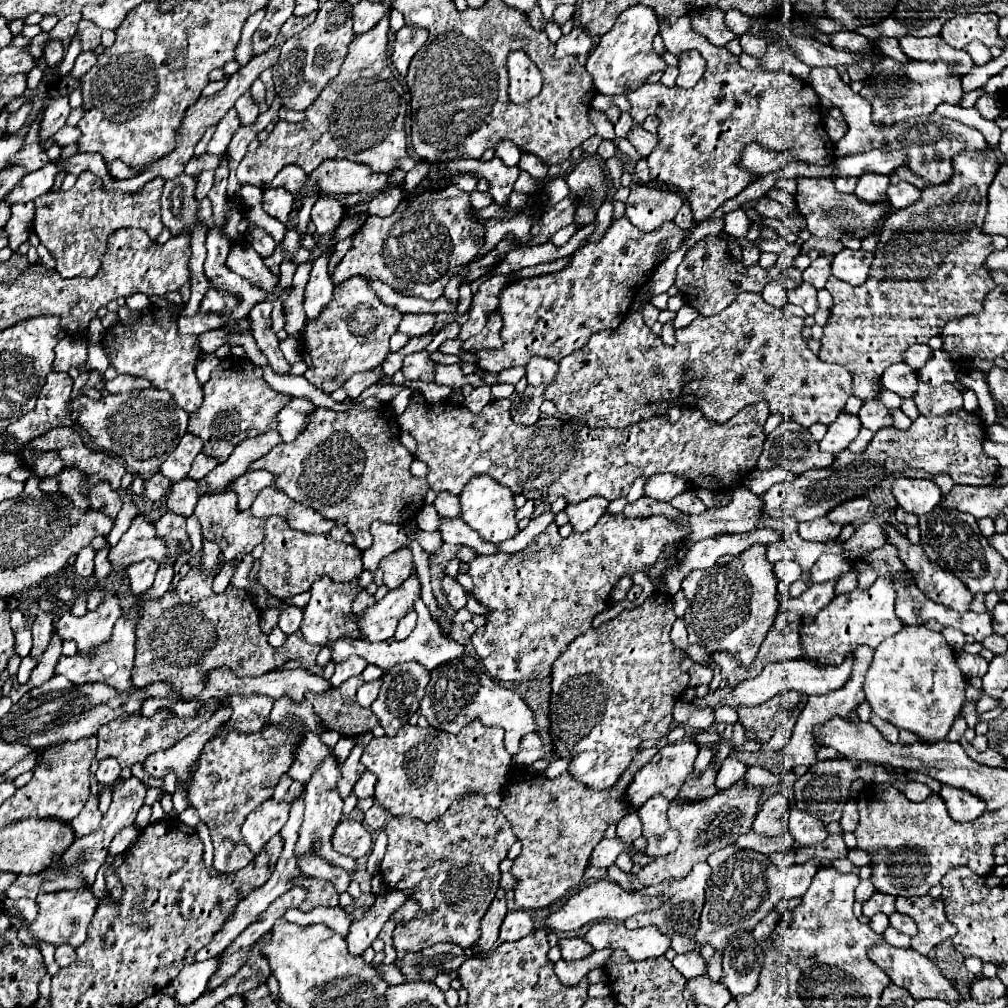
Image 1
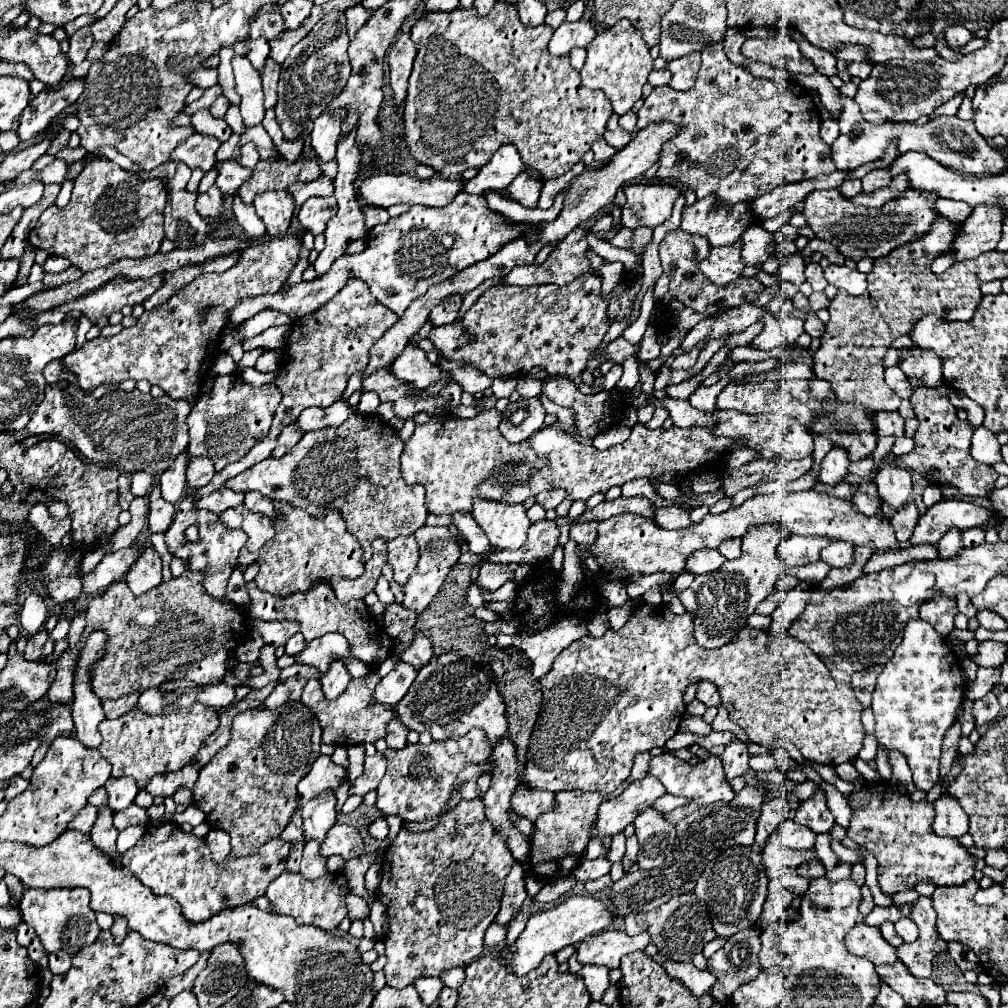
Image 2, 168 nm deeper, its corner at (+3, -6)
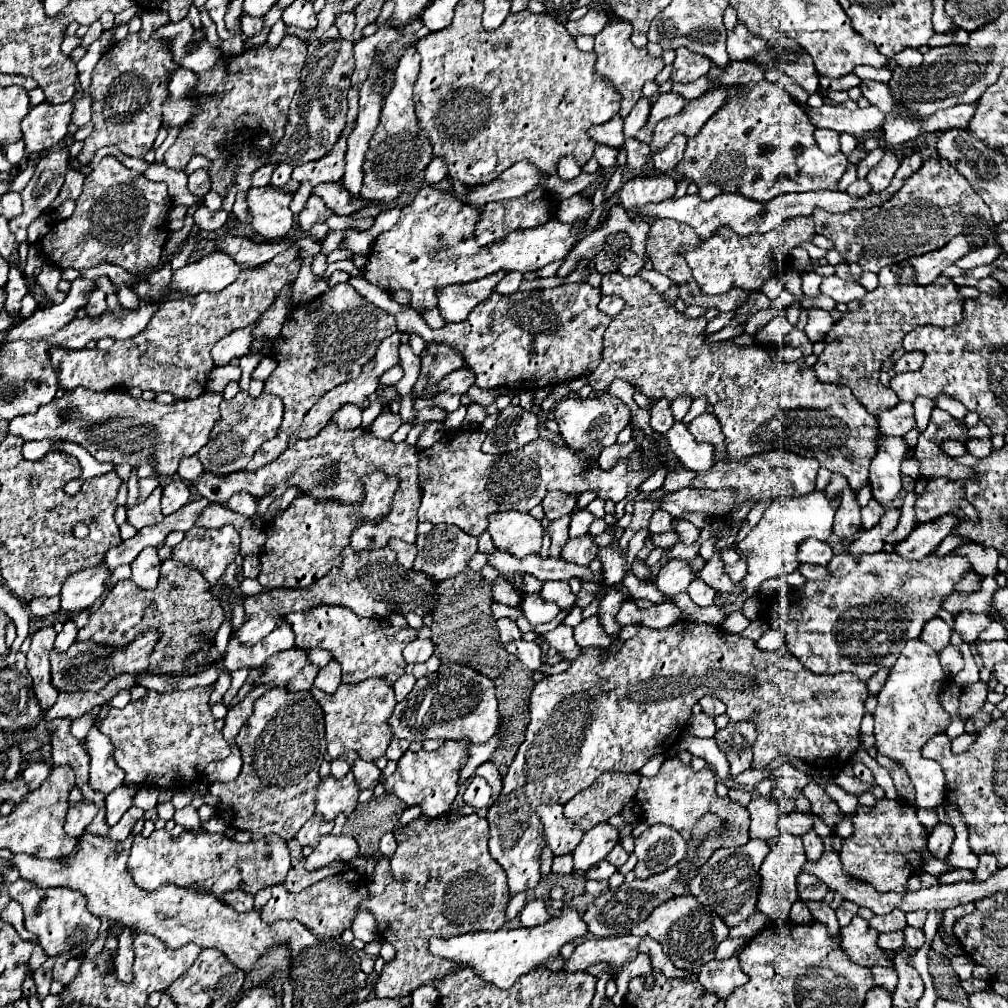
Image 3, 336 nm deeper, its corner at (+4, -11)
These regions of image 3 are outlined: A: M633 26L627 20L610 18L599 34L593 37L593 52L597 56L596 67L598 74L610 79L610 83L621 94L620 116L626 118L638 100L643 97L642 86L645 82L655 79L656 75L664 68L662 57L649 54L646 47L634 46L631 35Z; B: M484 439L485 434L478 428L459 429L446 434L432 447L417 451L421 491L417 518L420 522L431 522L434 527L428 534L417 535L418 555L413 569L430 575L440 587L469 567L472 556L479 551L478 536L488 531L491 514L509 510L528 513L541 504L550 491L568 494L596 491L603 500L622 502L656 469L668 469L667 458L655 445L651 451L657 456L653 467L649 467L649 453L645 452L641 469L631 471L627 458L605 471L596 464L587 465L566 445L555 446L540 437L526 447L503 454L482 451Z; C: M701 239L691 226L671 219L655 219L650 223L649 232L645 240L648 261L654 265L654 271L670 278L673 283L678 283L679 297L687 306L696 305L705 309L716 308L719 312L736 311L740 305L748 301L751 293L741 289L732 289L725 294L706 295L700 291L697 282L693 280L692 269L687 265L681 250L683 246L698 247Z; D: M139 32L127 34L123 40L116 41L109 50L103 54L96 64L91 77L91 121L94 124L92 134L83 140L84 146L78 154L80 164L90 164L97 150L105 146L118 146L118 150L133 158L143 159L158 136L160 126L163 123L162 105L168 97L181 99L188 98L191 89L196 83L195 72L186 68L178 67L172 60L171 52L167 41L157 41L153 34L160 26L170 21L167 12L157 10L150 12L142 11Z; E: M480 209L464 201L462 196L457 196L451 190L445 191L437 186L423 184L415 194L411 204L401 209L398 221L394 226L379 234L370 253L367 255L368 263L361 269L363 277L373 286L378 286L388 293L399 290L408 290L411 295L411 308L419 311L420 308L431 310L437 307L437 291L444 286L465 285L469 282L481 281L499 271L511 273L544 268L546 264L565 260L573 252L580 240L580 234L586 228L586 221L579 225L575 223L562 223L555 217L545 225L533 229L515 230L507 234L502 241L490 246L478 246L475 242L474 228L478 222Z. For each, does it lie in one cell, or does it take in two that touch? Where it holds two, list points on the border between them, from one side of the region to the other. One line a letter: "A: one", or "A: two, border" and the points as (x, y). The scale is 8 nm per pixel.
A: one
B: two, border (434, 525), (441, 522), (450, 523), (477, 537)
C: one
D: two, border (178, 67), (168, 76), (167, 92), (171, 96)
E: one

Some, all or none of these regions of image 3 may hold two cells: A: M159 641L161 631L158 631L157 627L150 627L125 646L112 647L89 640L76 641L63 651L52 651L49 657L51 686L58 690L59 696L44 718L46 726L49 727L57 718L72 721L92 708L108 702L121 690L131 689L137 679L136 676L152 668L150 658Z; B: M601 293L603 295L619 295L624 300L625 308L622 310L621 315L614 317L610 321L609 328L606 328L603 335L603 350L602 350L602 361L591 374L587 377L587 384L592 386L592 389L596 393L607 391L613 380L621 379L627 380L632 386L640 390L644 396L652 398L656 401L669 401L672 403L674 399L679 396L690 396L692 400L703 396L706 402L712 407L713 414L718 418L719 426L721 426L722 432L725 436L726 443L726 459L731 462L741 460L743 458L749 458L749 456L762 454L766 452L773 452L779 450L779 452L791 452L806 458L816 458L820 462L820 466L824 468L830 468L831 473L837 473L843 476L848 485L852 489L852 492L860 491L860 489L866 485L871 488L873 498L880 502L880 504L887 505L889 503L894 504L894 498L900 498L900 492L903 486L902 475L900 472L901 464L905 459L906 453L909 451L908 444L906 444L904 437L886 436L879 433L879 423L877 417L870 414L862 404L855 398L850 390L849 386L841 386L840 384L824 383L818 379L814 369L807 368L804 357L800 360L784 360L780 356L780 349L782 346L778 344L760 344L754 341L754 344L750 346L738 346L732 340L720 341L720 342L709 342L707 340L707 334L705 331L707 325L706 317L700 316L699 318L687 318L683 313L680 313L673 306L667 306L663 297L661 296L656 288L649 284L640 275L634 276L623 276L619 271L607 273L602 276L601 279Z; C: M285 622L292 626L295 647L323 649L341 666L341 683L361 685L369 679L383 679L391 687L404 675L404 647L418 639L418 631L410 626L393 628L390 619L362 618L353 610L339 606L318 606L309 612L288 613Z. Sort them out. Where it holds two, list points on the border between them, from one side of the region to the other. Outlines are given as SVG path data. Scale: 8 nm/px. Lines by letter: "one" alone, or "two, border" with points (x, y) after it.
A: two, border (135, 676), (127, 672), (122, 673), (98, 691), (59, 693)
B: two, border (879, 433), (875, 440), (875, 453), (868, 467), (867, 481), (869, 484)
C: one

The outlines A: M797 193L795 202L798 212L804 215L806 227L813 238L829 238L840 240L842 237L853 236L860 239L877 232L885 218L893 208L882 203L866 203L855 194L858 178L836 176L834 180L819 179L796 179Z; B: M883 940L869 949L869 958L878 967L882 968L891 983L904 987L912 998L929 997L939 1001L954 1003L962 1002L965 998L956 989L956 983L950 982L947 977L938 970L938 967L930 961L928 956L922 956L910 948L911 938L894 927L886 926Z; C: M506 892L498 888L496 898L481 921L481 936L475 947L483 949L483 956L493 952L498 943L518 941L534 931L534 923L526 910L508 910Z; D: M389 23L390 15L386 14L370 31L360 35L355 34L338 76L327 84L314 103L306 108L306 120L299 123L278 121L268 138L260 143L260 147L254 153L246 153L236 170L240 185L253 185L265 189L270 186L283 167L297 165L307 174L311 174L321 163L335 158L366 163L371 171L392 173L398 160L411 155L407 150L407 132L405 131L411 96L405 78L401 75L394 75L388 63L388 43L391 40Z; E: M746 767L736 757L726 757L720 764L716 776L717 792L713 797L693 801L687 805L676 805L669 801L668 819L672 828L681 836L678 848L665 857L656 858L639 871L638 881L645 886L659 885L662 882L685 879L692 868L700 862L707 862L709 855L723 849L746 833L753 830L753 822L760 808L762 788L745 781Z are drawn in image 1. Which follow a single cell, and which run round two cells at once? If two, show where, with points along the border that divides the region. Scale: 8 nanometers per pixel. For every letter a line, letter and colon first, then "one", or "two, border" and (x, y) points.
A: two, border (834, 180), (833, 184), (839, 192), (854, 194)
B: two, border (883, 940), (894, 946), (909, 948)
C: two, border (509, 912), (505, 915), (499, 927), (498, 942)
D: one
E: two, border (745, 781), (736, 782), (728, 788), (717, 792)

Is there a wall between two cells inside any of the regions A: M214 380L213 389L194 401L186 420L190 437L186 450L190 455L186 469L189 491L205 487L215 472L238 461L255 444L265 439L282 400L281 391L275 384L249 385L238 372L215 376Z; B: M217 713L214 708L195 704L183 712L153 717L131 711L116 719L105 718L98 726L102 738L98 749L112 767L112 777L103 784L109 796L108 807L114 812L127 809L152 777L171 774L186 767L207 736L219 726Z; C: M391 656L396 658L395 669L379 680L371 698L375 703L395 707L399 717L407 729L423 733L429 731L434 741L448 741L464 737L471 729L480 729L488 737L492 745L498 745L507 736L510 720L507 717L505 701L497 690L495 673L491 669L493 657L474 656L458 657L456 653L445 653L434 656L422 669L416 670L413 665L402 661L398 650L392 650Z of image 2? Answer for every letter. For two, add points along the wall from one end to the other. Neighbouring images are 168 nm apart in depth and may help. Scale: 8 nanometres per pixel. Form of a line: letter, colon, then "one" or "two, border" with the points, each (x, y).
A: two, border (190, 457), (205, 456), (211, 462), (215, 471)
B: two, border (112, 776), (127, 775), (140, 789)
C: two, border (418, 670), (412, 683), (395, 707)

